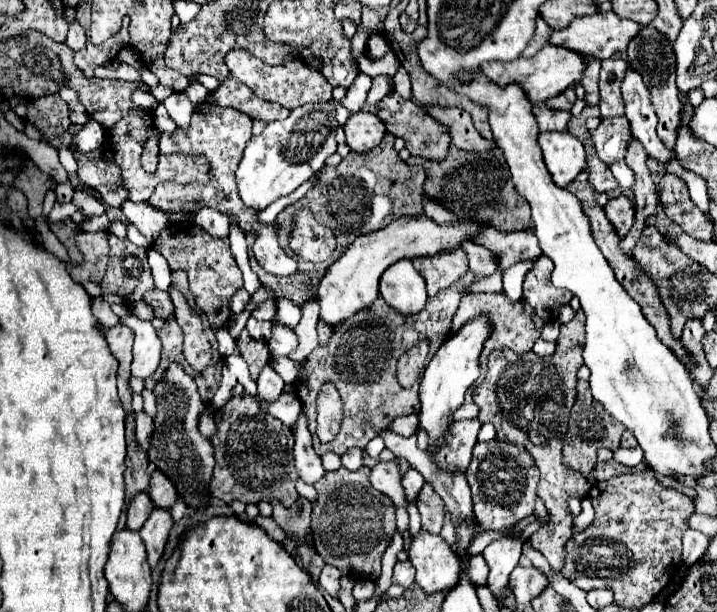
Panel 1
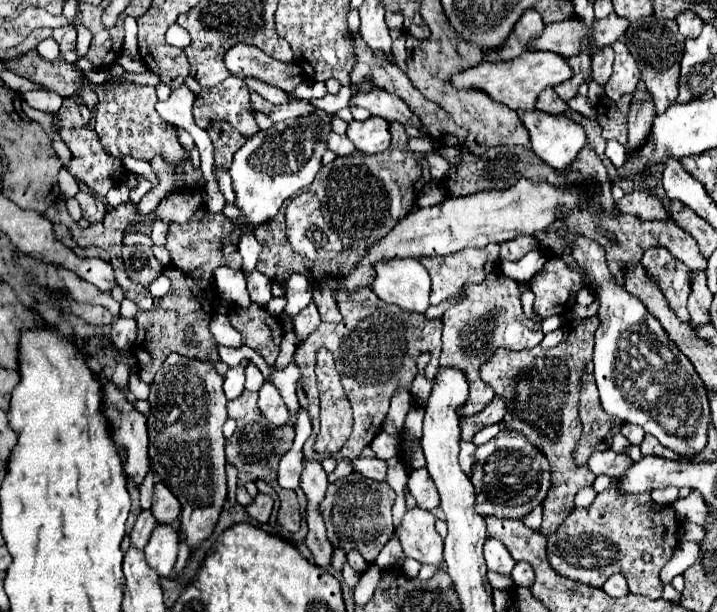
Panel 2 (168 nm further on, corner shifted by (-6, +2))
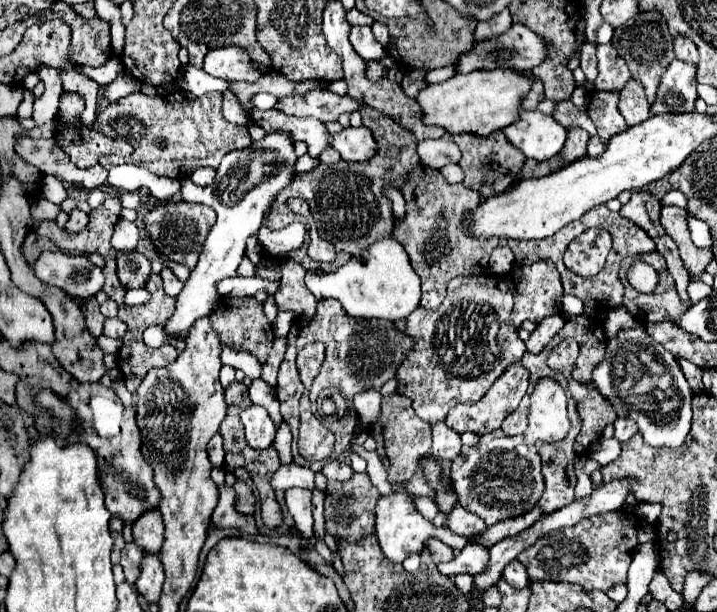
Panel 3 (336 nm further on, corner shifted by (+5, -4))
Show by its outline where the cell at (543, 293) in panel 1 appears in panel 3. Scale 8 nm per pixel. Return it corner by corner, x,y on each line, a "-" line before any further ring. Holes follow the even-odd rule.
537,261
529,267
519,267
517,273
511,273
515,285
515,307
511,321
515,327
521,327
523,321
541,323
553,313
561,313
563,285
553,261

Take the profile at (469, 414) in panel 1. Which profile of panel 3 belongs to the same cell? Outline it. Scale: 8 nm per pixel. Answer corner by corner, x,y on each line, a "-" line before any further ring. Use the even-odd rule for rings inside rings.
469,275
455,277
447,285
447,297
443,305
437,309
421,309
417,307
407,317
407,337
413,339
413,353
405,357
401,369
397,369
397,391
413,401
415,413
427,421
435,423
447,417
447,411
457,405
473,405
477,403
493,381
515,361
519,361
525,353
525,343
517,335
517,327
511,323
509,315
513,309
513,295
507,287
507,281
497,275

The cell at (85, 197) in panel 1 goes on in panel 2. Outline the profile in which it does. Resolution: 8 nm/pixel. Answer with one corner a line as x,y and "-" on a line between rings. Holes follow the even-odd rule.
78,191
76,193
76,201
82,207
82,215
84,219
88,219
90,223
98,223
100,219
104,219
104,215
108,213
106,203
102,199
98,199
96,195
92,195
90,191

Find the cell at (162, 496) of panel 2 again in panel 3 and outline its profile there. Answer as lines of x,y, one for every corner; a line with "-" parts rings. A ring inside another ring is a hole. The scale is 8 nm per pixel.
159,509
145,513
137,523
133,523
133,539
135,543
151,555
157,555
163,545
163,521

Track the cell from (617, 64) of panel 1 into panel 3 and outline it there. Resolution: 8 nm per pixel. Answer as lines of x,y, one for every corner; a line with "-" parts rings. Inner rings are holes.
597,45
597,59
599,59
599,75
595,79
595,89
607,91
621,91
627,79
631,77
625,61
617,55
613,45

